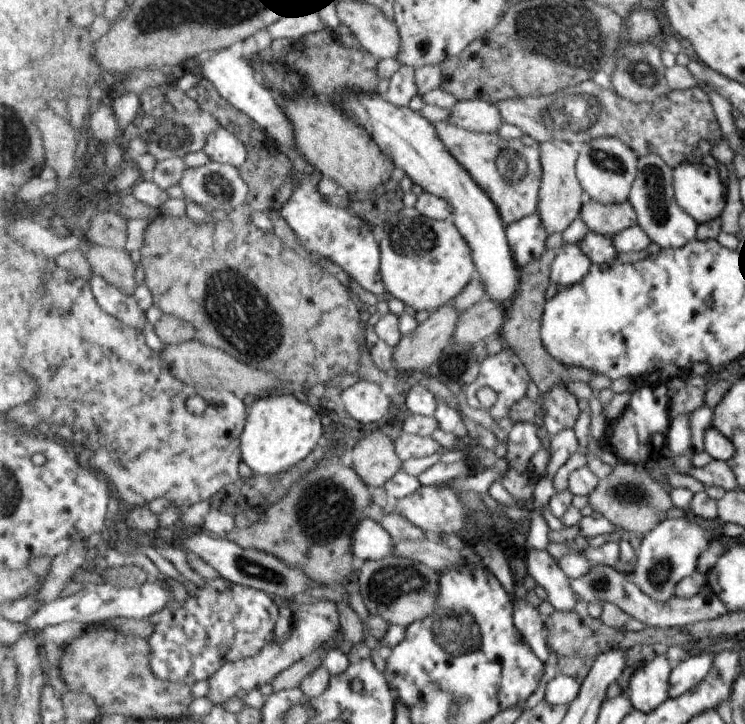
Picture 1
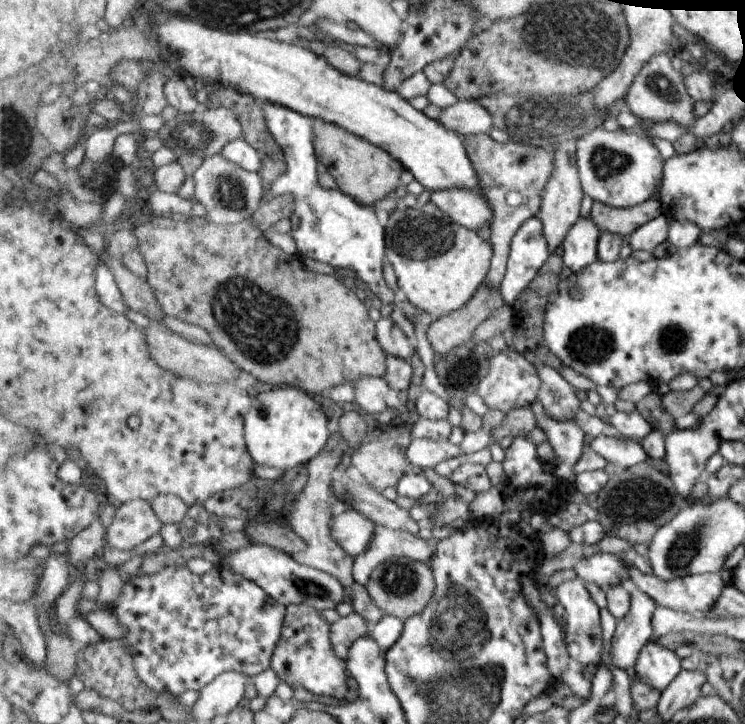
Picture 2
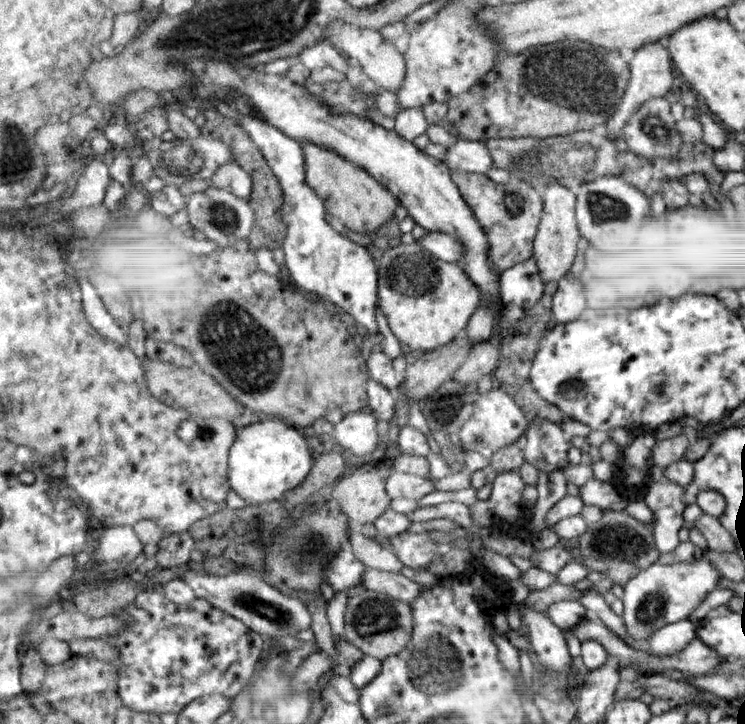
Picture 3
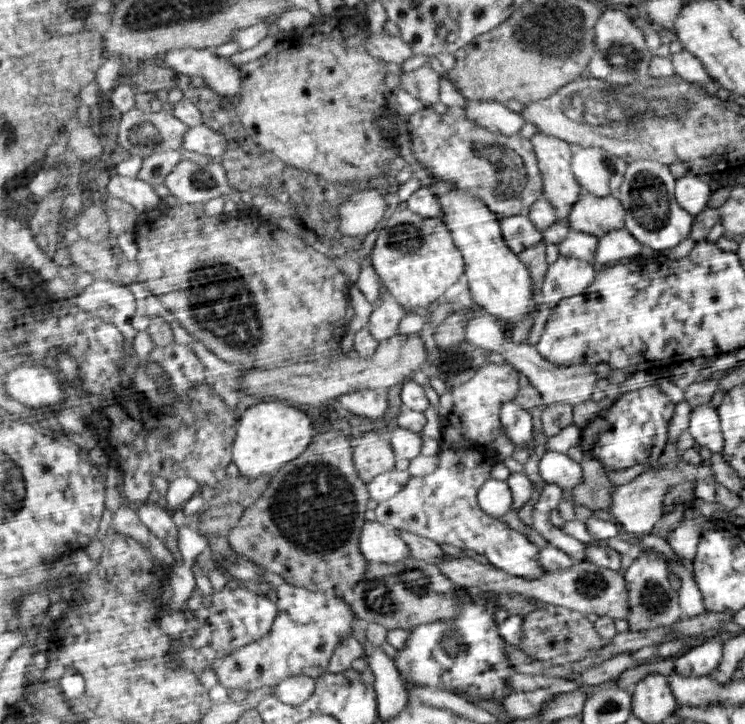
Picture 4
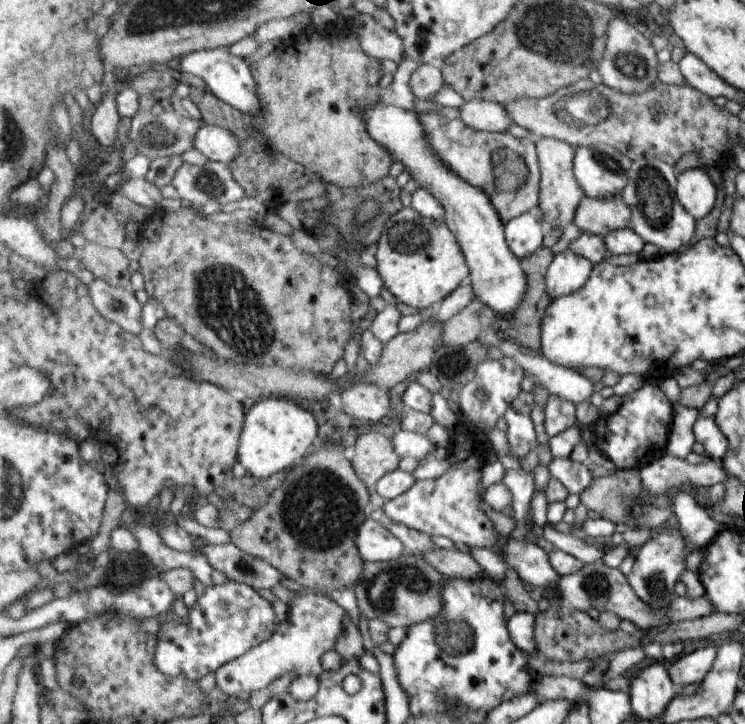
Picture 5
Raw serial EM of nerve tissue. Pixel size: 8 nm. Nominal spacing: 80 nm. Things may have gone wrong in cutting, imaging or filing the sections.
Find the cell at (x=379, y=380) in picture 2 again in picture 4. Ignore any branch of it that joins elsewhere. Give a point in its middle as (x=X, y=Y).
(x=366, y=403)

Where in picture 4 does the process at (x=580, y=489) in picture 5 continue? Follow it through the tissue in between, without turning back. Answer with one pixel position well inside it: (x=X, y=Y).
(x=555, y=468)

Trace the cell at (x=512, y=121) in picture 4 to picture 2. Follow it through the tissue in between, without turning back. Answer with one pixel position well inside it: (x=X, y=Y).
(x=467, y=119)

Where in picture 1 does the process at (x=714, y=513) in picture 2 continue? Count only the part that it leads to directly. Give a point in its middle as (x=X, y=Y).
(x=669, y=553)

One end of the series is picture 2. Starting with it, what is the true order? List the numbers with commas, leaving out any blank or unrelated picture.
2, 3, 1, 5, 4

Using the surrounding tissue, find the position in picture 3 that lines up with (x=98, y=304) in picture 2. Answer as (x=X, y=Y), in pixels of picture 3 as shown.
(x=90, y=326)

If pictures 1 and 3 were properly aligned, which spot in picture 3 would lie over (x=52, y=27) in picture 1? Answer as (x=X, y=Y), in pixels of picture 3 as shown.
(x=57, y=47)

